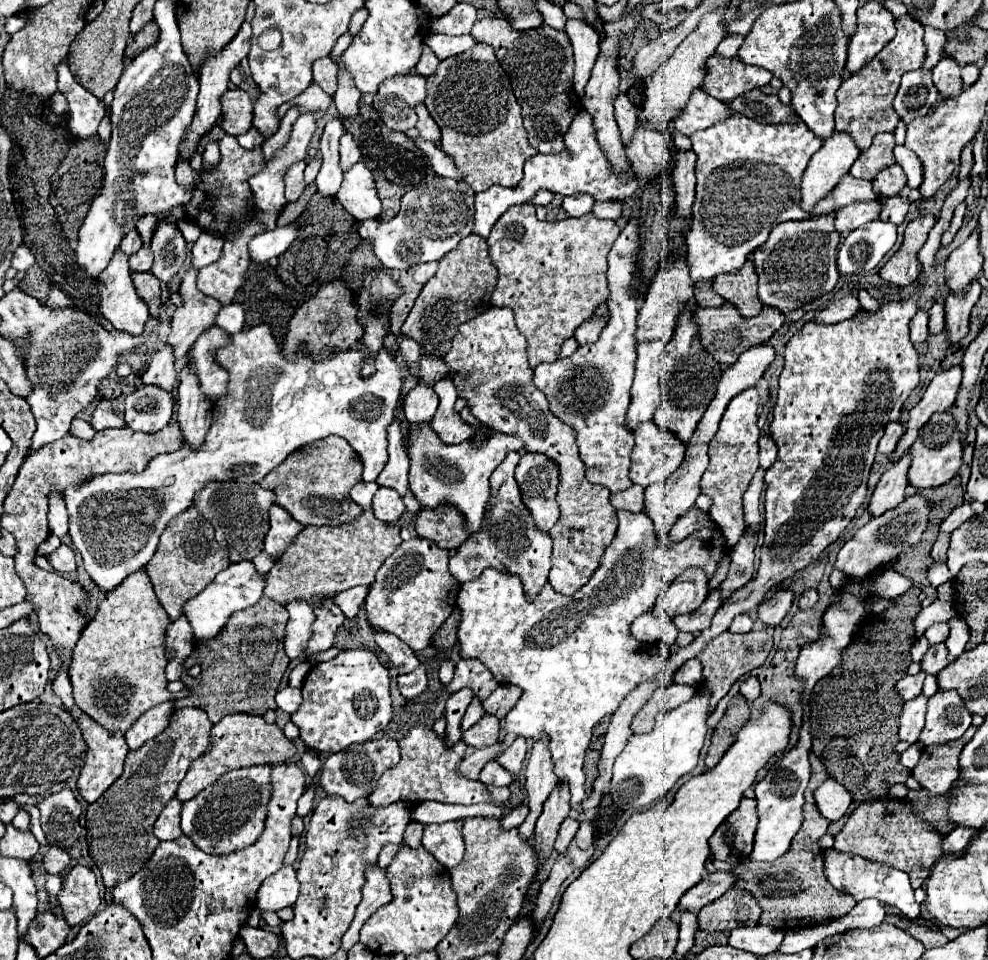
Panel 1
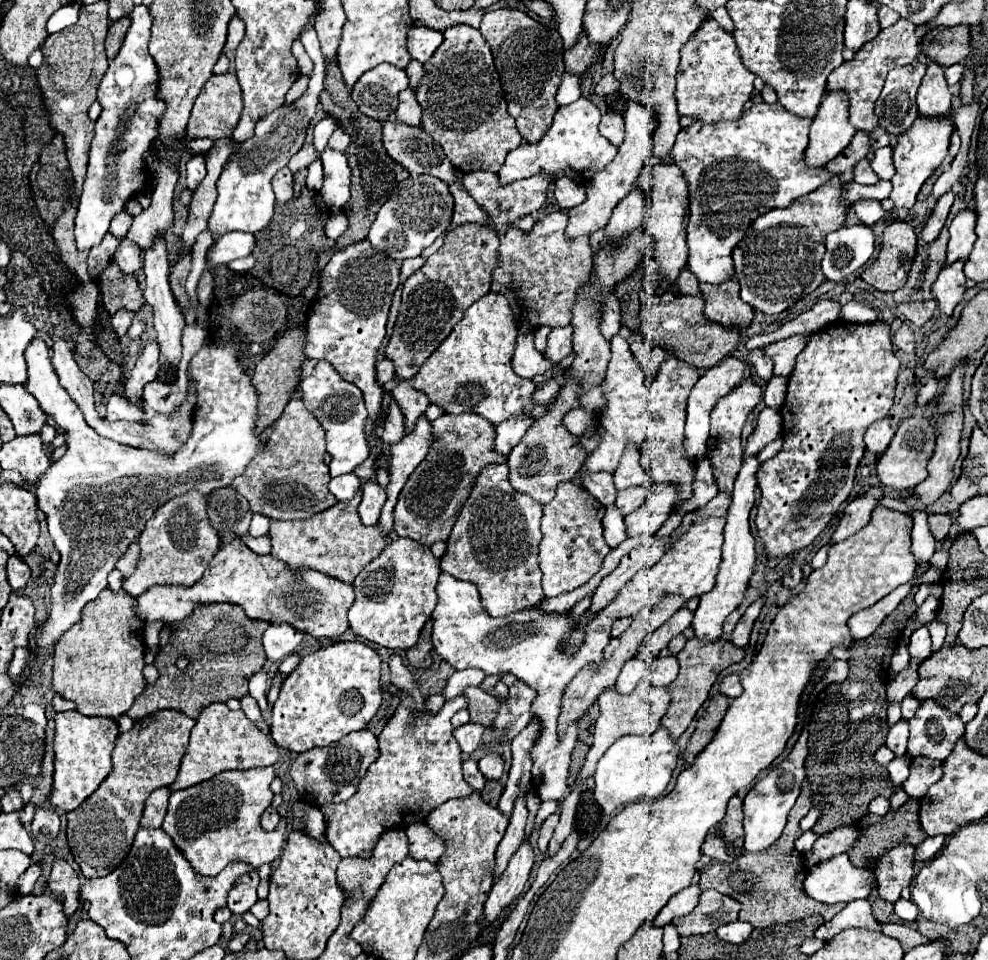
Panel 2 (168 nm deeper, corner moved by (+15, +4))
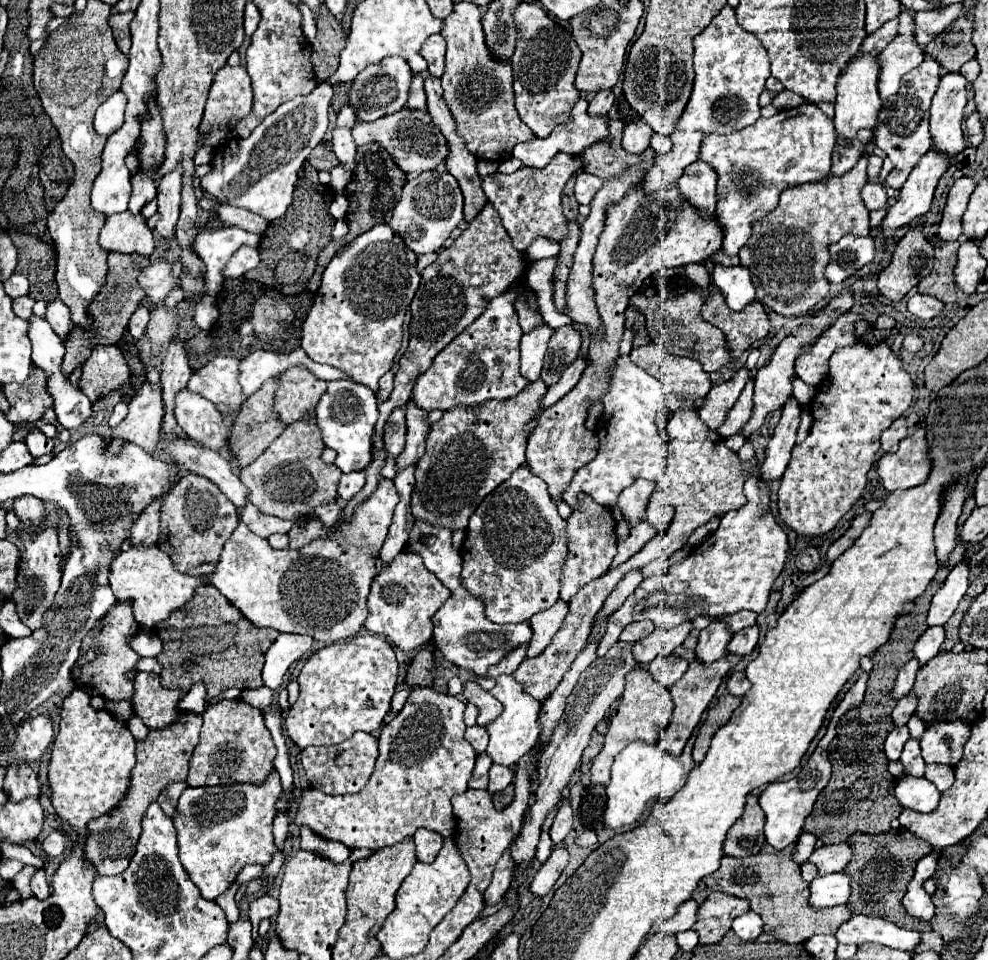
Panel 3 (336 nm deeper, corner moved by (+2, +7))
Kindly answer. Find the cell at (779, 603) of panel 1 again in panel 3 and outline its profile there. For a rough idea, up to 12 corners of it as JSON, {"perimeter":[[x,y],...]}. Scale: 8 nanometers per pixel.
{"perimeter":[[758,626],[732,636],[726,652],[748,656],[758,644]]}

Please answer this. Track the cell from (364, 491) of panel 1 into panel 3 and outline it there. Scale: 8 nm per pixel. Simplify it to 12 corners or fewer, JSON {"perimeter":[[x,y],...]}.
{"perimeter":[[366,472],[342,474],[338,498],[348,502],[366,484]]}

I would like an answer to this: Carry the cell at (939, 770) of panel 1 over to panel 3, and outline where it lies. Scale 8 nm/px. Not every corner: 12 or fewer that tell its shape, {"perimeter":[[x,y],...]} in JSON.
{"perimeter":[[926,766],[926,780],[940,792],[954,784],[954,768]]}

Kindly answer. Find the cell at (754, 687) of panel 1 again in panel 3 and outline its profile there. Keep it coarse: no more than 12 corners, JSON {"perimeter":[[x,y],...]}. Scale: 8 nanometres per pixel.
{"perimeter":[[732,672],[728,692],[742,698],[750,690],[744,672]]}

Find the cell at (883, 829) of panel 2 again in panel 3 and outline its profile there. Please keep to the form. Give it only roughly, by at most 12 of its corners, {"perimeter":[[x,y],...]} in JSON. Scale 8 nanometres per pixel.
{"perimeter":[[902,830],[852,834],[852,914],[928,932],[902,896],[932,846]]}

